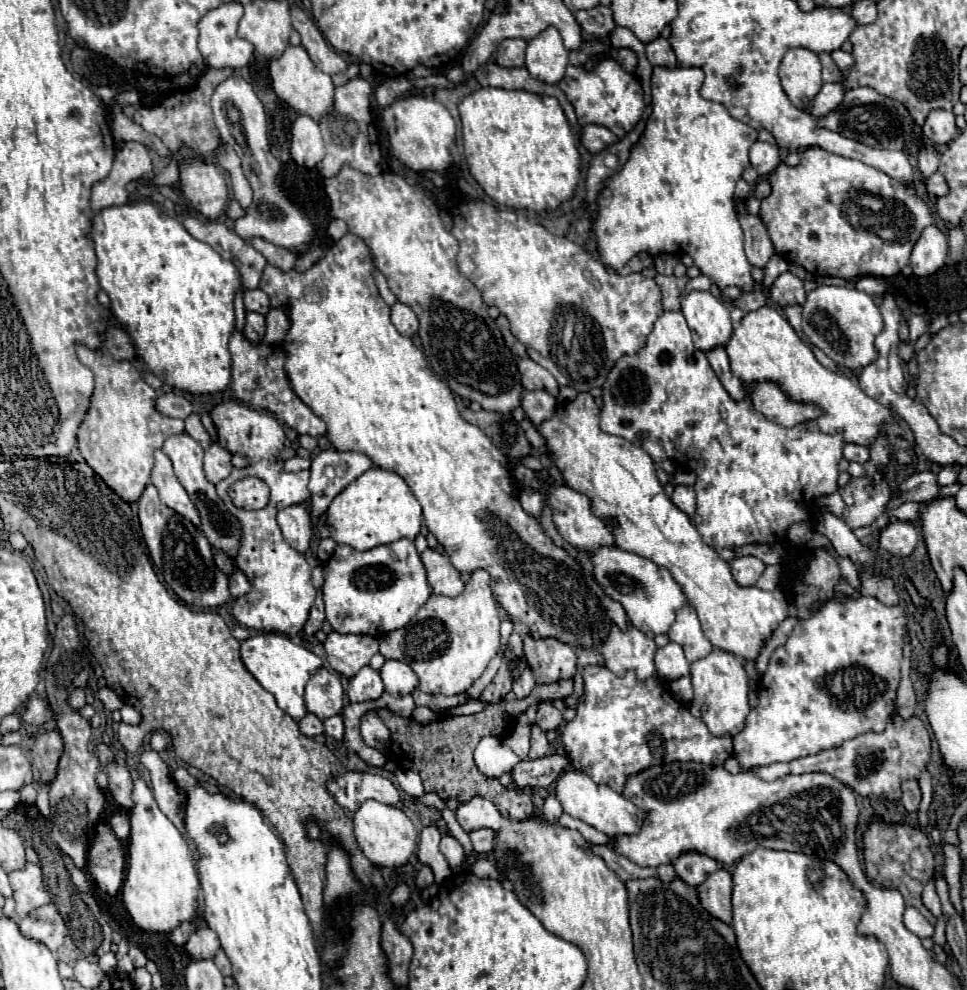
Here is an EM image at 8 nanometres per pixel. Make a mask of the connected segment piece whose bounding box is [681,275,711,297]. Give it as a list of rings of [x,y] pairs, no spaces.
[[[699,275],[695,279],[689,279],[689,283],[685,285],[681,297],[685,297],[687,293],[691,293],[691,289],[699,289],[699,291],[709,291],[711,289],[711,279],[705,277],[705,275]]]

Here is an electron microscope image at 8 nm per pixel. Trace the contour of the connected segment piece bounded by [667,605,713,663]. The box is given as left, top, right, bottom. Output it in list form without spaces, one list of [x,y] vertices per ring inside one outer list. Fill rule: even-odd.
[[[685,605],[677,613],[677,619],[675,619],[675,623],[673,623],[673,627],[669,629],[667,635],[669,635],[671,641],[675,641],[683,647],[689,663],[695,663],[697,659],[703,659],[703,657],[707,657],[707,653],[713,651],[713,645],[705,637],[705,633],[701,631],[699,617],[697,617],[697,613],[691,605]]]

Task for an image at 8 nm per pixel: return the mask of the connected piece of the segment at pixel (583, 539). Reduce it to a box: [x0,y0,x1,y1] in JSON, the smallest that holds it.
[547,485,617,553]

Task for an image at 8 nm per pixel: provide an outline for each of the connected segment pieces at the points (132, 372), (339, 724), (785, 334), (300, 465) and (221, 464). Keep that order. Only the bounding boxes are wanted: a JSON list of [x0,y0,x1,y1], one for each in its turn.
[[77,343,183,503],[323,715,343,741],[725,305,911,463],[283,457,311,471],[205,443,233,483]]

